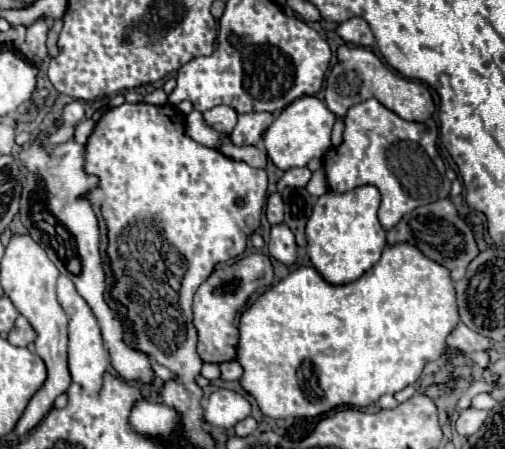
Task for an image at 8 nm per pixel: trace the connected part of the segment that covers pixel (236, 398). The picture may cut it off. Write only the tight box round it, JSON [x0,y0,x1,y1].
[204,389,250,429]

